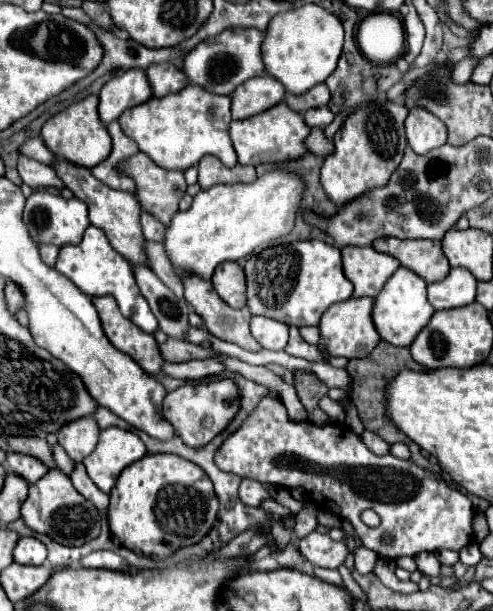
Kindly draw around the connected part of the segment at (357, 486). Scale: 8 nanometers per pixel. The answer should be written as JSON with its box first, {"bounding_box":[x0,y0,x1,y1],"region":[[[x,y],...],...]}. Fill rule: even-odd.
{"bounding_box":[214,396,474,558],"region":[[[264,396],[240,428],[222,442],[214,454],[214,464],[222,472],[254,478],[262,484],[304,488],[310,502],[350,522],[362,546],[374,550],[380,558],[414,558],[420,552],[442,548],[462,550],[472,542],[474,510],[464,494],[450,490],[436,474],[422,470],[412,460],[400,460],[392,454],[376,456],[346,426],[290,422],[284,404],[272,396]],[[364,510],[374,510],[380,516],[376,528],[360,520]],[[384,532],[394,536],[392,544],[380,542]]]}

